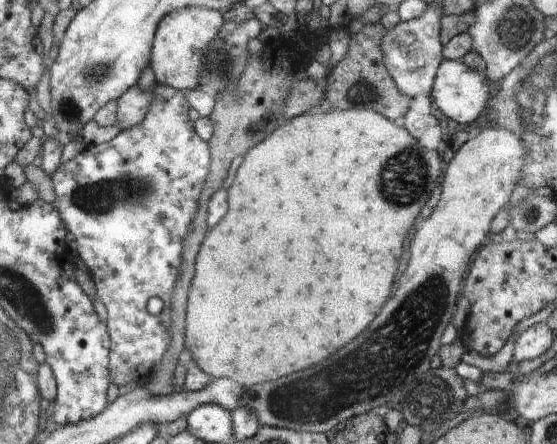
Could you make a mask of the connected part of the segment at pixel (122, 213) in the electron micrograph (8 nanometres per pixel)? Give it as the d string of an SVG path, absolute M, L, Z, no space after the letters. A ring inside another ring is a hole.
M156 84L151 91L153 103L149 107L145 121L140 122L137 126L120 131L112 142L103 144L94 144L89 146L79 156L76 156L72 162L62 164L56 174L51 177L56 191L56 204L61 211L61 216L69 228L69 232L74 234L77 240L79 251L77 255L85 262L88 267L97 292L101 300L108 306L110 320L107 326L110 334L113 336L113 354L111 355L111 371L114 384L119 388L140 389L146 387L146 382L150 377L150 372L154 366L158 366L162 358L169 351L172 345L172 315L170 314L170 298L173 298L174 290L178 279L178 270L180 270L180 260L182 257L182 240L189 233L194 216L196 216L196 206L198 206L198 198L202 192L202 186L205 186L206 178L209 178L210 171L210 154L208 154L208 146L196 132L196 124L190 120L188 116L189 102L185 98L185 92L175 90L173 87ZM158 297L164 302L164 308L158 316L153 316L147 310L147 303L150 298Z

